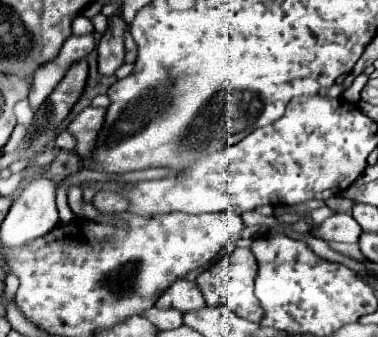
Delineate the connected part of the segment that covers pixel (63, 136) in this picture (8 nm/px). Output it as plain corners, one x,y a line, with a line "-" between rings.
64,129
64,131
60,131
60,135
56,137
56,143
54,143
58,149
66,149
66,151
74,151
74,147
76,147
76,139
74,139
74,135
70,135
70,131
68,129

